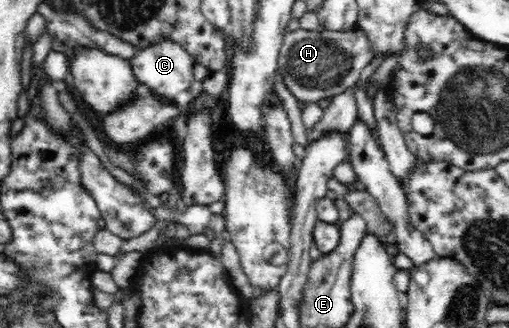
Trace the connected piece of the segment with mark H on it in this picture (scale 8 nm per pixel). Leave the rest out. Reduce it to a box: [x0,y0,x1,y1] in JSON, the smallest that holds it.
[278,28,374,103]

